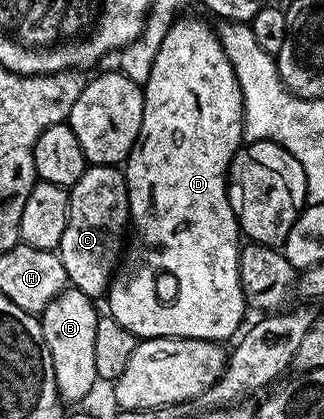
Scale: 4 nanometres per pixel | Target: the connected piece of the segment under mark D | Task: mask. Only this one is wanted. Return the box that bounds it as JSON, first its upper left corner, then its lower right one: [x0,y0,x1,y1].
[106,19,249,343]

